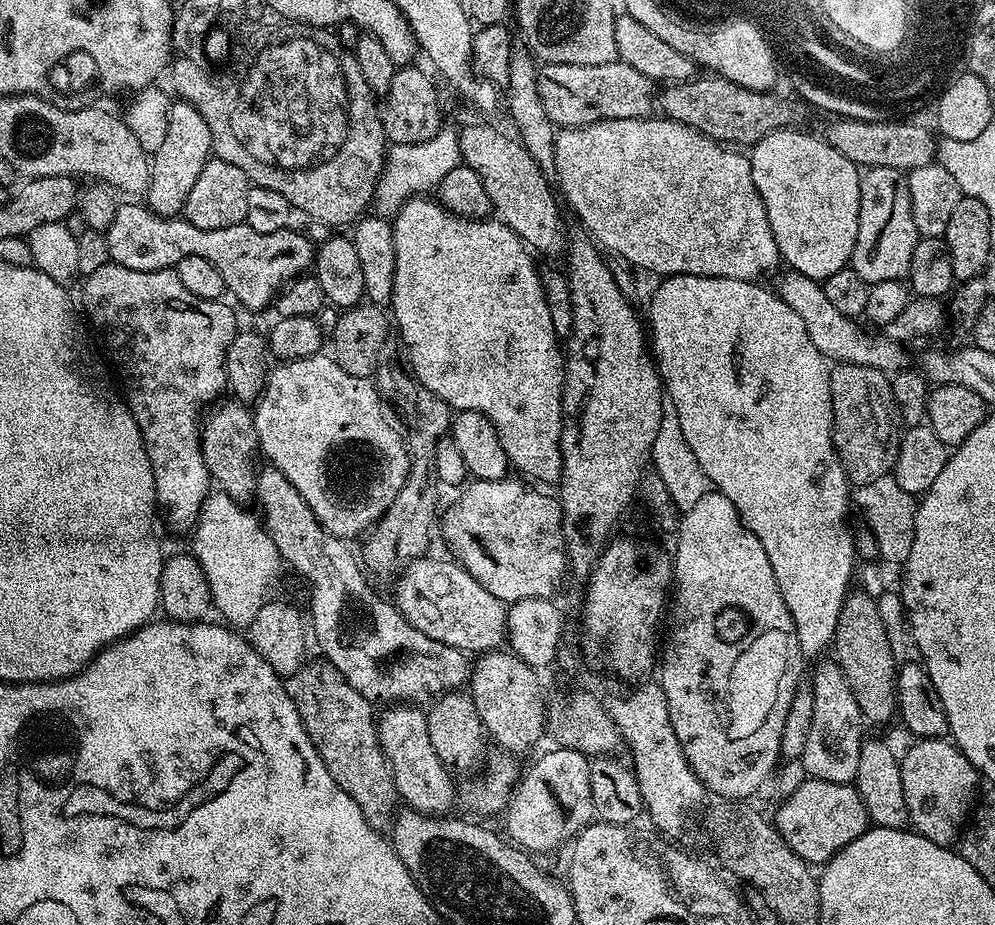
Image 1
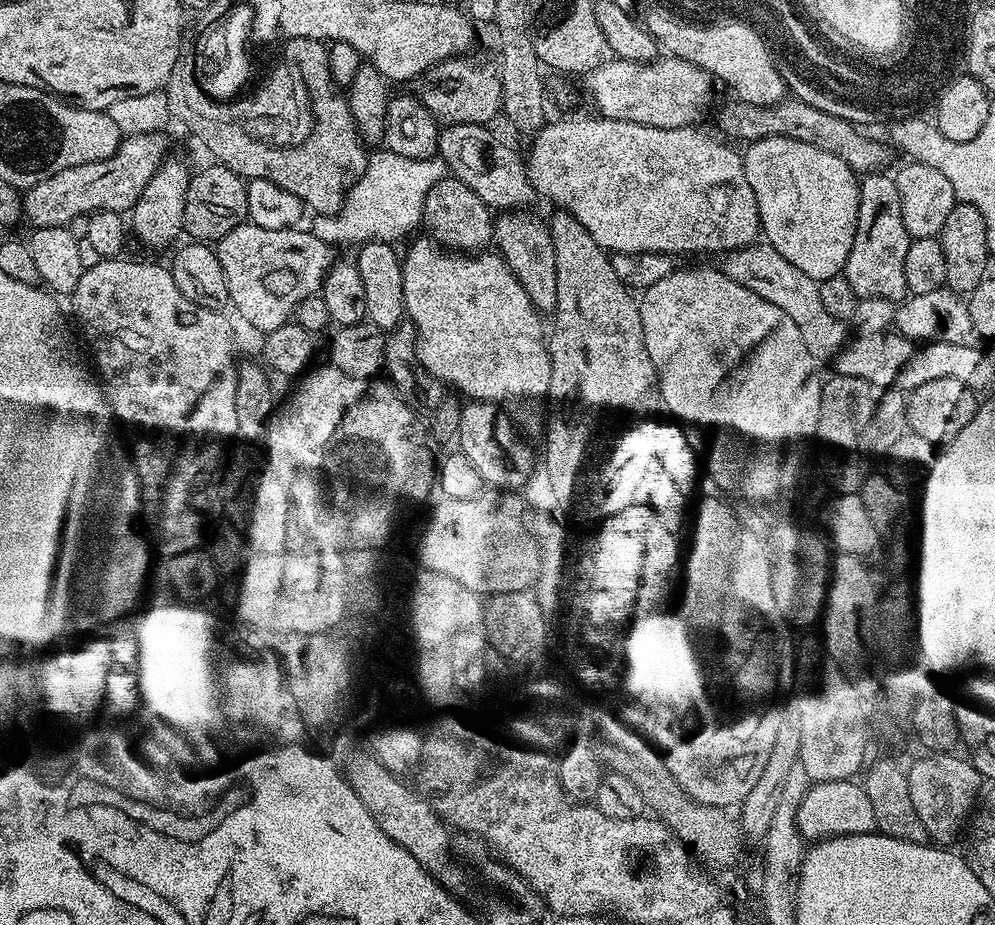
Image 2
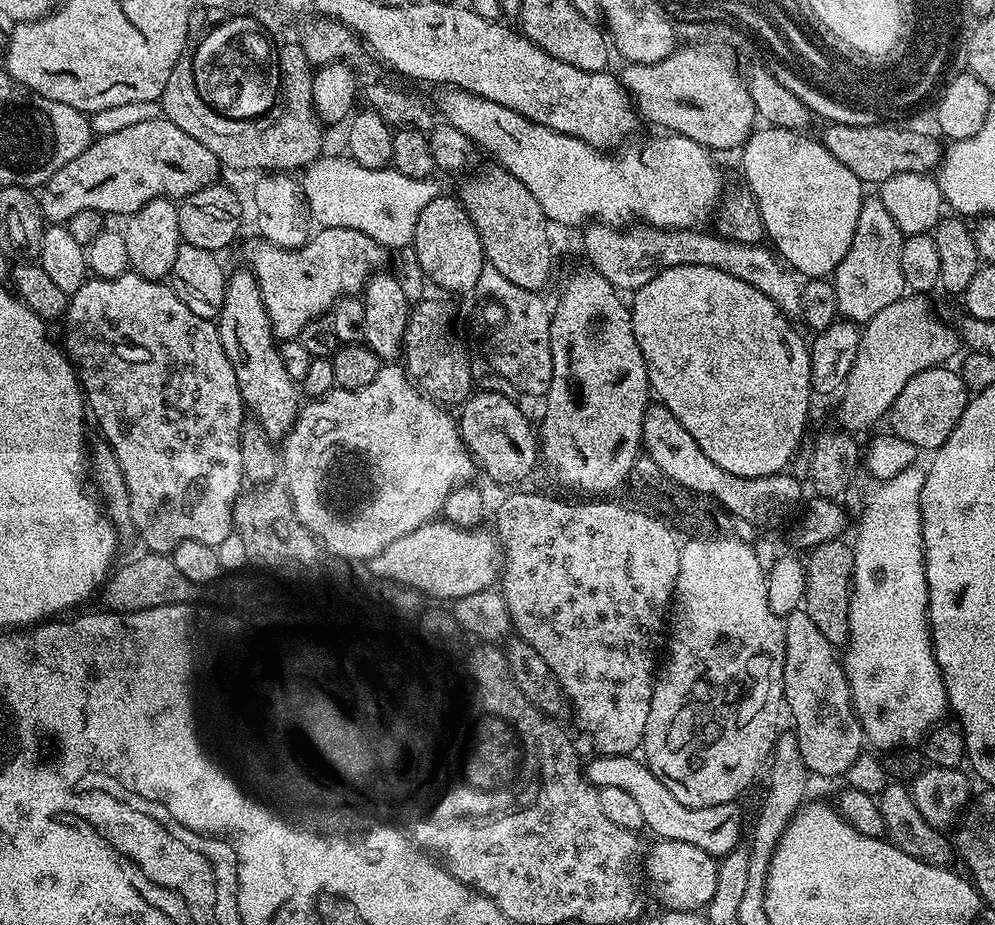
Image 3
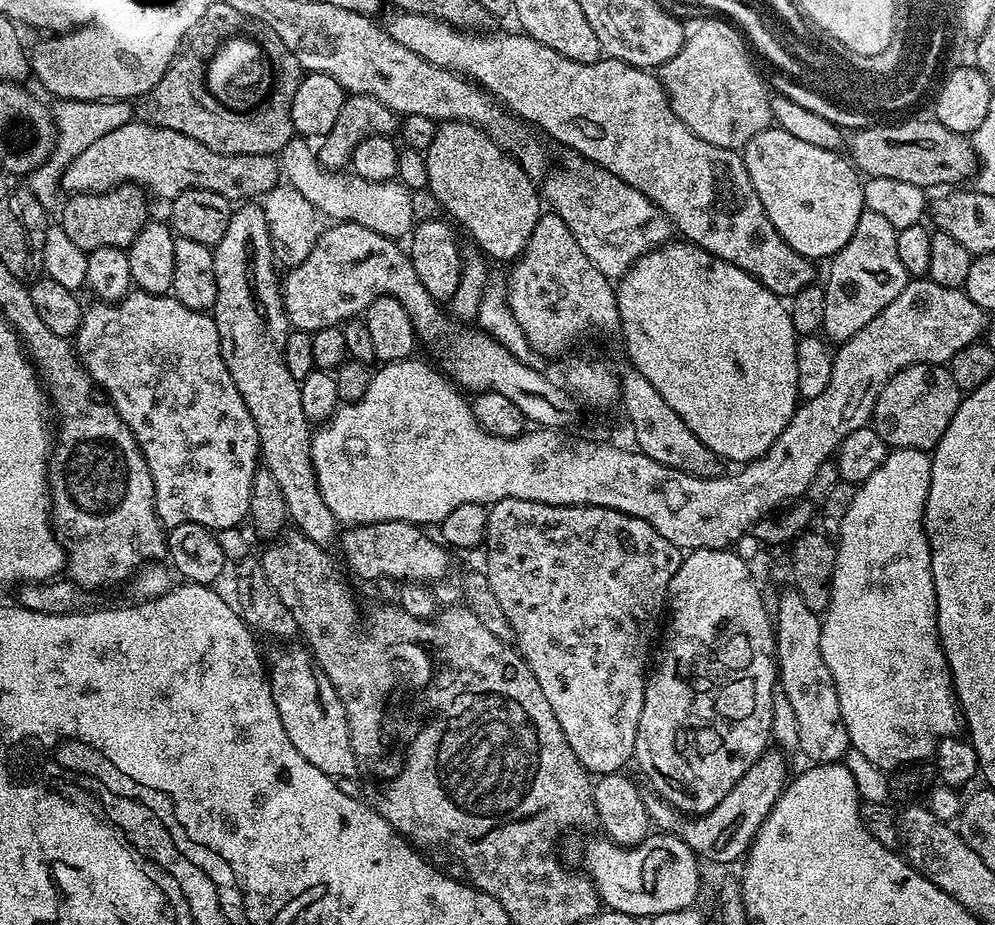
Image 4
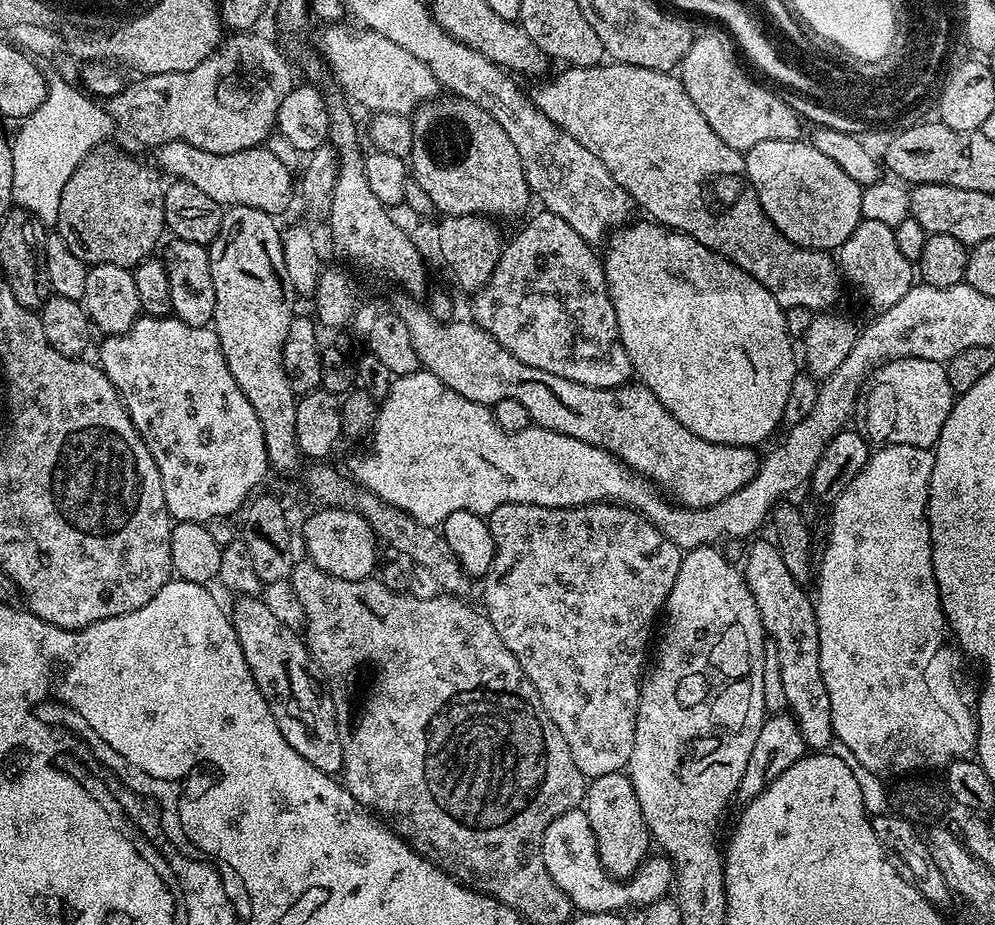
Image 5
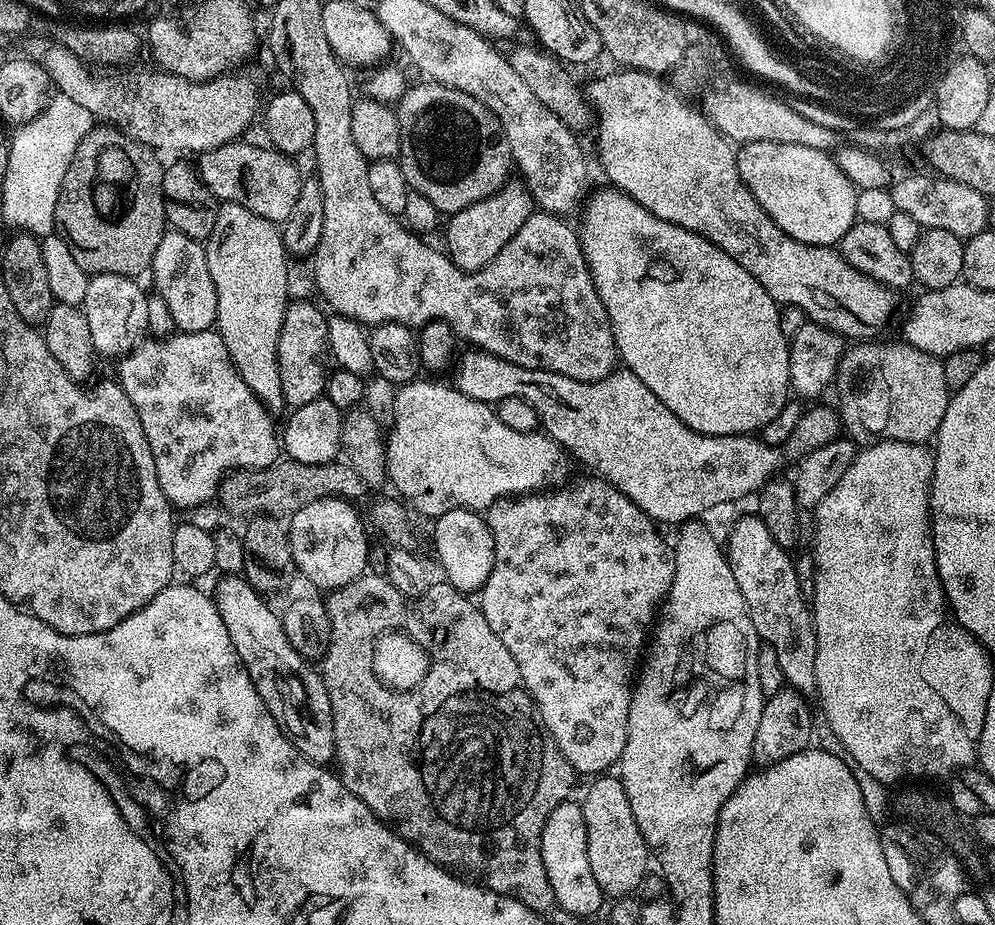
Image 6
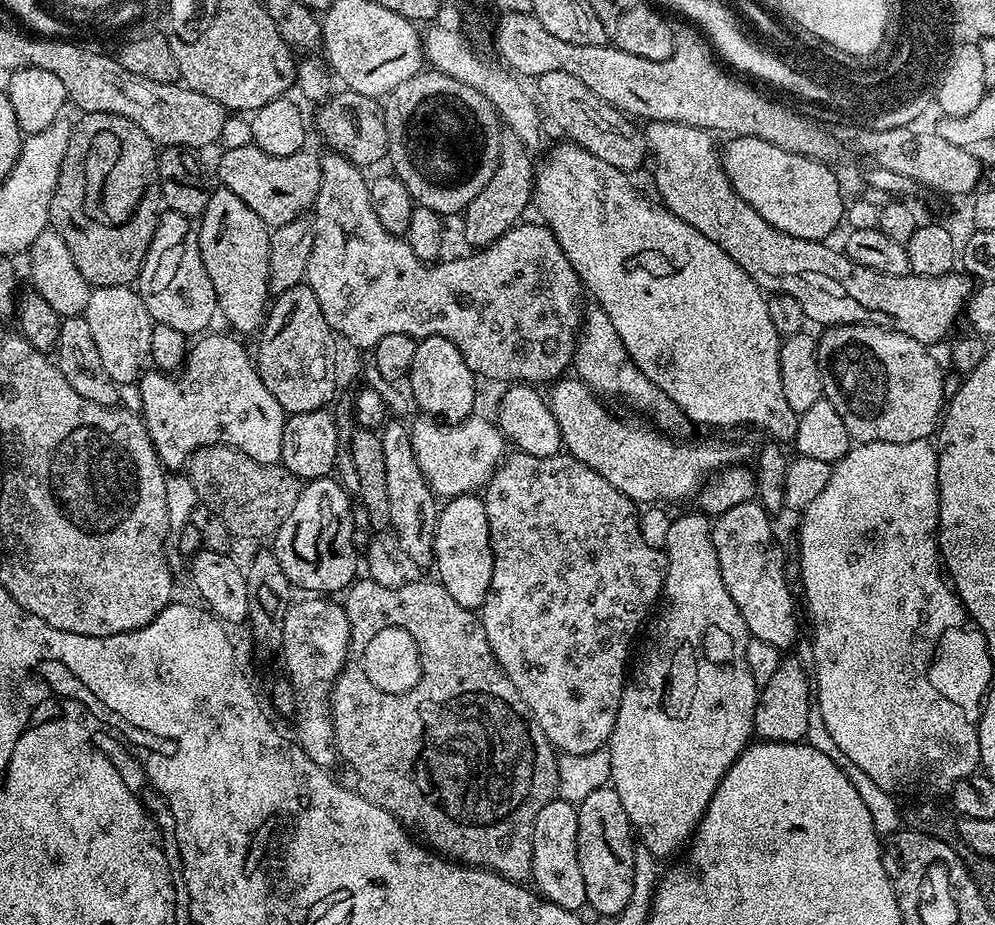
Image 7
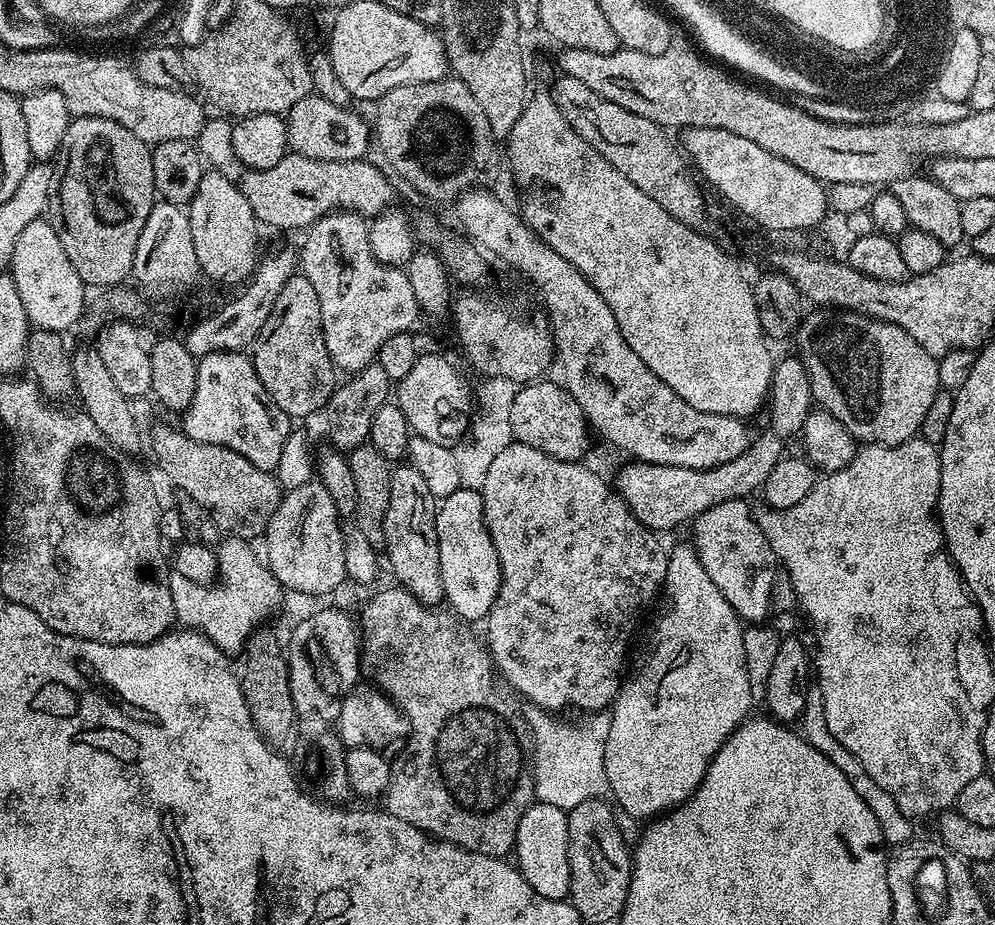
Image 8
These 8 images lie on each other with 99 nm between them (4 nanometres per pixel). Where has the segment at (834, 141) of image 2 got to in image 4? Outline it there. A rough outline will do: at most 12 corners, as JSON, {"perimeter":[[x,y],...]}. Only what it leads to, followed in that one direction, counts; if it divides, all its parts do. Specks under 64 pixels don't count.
{"perimeter":[[934,119],[859,129],[853,165],[925,190],[977,174],[975,146]]}

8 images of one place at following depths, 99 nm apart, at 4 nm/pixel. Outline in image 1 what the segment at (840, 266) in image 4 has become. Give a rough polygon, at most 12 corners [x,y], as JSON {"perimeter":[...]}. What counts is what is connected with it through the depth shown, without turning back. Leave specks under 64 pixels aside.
{"perimeter":[[860,178],[850,267],[871,286],[904,280],[921,238],[908,178]]}

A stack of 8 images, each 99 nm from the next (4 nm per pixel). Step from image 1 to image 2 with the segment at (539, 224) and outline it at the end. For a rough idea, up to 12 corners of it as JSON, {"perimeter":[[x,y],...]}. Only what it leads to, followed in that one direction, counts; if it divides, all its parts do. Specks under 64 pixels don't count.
{"perimeter":[[482,124],[441,127],[438,155],[492,210],[537,199],[525,157]]}

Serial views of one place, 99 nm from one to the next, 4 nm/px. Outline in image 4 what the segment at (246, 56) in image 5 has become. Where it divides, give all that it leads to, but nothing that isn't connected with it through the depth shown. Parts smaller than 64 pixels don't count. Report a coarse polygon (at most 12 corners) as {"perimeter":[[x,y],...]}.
{"perimeter":[[248,24],[274,87],[251,111],[208,92],[206,60],[176,60],[143,119],[227,156],[276,156],[294,139],[302,79],[286,42]]}

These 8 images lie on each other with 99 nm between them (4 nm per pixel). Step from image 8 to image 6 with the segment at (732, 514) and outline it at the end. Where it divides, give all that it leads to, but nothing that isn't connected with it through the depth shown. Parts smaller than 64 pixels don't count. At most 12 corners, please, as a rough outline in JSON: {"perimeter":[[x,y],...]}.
{"perimeter":[[759,515],[726,555],[779,675],[815,693],[816,625],[789,553]]}

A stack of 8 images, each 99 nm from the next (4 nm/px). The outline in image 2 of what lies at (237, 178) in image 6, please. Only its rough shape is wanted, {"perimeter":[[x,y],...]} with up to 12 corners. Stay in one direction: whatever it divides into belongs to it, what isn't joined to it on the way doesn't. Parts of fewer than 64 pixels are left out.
{"perimeter":[[164,132],[124,136],[23,193],[33,229],[127,213],[169,155]]}

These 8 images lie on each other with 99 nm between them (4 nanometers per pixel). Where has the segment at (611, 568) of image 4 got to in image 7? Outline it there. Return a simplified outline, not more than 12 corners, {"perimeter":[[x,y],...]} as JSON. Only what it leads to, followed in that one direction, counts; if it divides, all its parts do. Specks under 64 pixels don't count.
{"perimeter":[[567,454],[482,492],[478,609],[553,748],[601,751],[668,558]]}

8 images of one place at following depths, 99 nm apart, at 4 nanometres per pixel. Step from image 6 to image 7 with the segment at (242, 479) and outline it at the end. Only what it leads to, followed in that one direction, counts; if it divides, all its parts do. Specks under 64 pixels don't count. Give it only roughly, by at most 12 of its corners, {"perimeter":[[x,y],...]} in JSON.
{"perimeter":[[225,444],[192,453],[199,503],[233,537],[275,537],[302,481]]}

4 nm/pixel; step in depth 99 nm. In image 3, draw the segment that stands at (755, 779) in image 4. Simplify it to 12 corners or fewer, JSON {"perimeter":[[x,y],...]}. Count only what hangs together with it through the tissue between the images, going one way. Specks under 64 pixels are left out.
{"perimeter":[[593,755],[596,789],[618,786],[653,837],[723,858],[746,832],[739,803],[682,806],[639,755]]}

